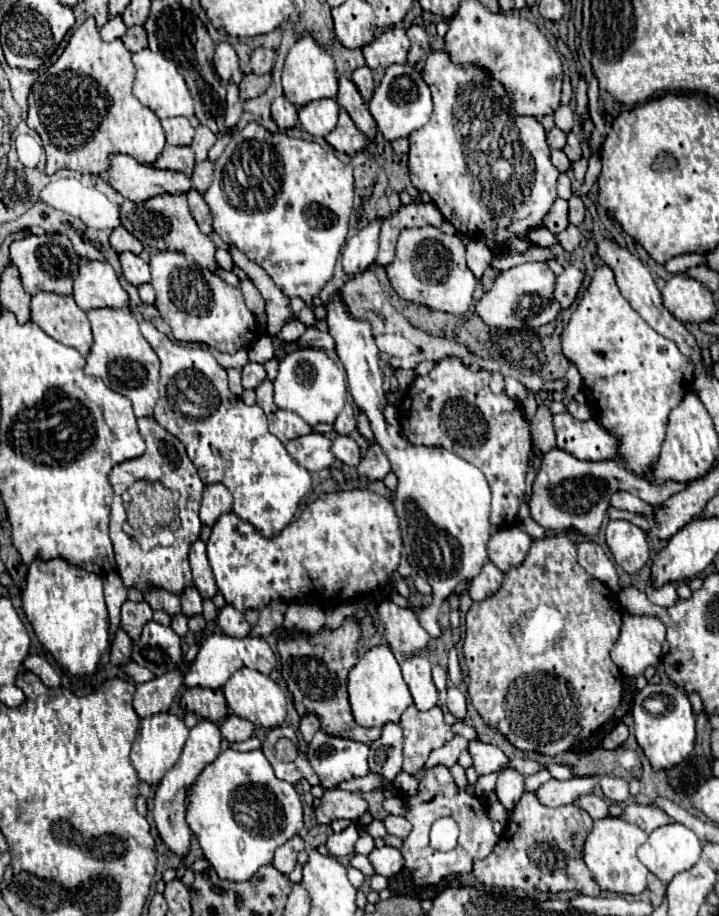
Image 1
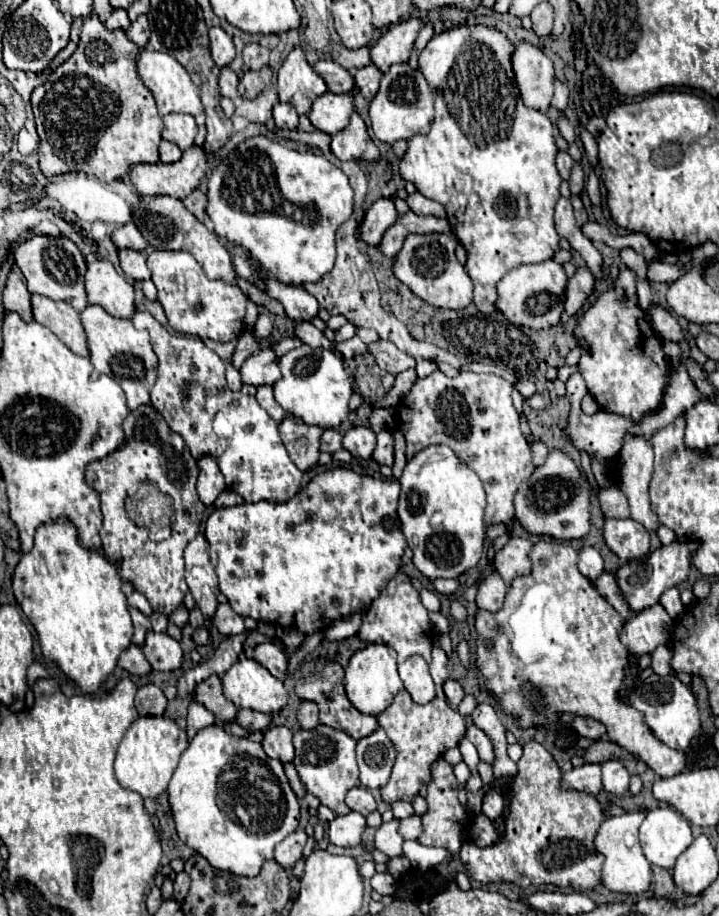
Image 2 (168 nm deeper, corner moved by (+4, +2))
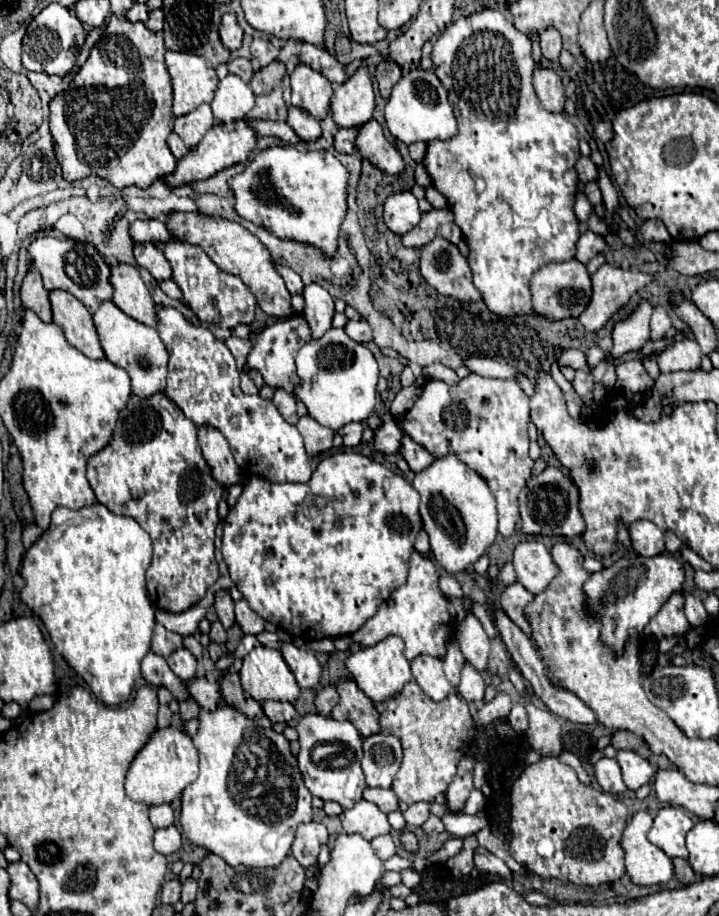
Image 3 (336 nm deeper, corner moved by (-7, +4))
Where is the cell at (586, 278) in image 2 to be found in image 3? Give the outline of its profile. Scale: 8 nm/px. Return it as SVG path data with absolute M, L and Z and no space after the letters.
M604 263L592 275L592 301L578 317L588 331L600 331L624 307L638 289L650 283L650 275L634 273Z

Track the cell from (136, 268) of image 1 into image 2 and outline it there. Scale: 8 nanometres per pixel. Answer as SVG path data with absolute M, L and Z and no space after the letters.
M121 249L119 251L119 259L121 259L121 269L125 275L133 277L135 281L143 281L143 279L151 279L151 273L147 269L145 257L139 251L133 249Z

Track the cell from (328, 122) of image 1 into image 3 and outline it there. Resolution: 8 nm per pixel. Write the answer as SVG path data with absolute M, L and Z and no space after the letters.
M368 63L336 87L330 101L332 117L340 127L360 127L372 119L374 113L374 87L368 73Z

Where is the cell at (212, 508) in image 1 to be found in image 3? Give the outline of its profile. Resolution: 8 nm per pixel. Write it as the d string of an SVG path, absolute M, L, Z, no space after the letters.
M200 425L198 427L198 441L204 453L204 459L212 467L212 475L216 481L224 487L242 483L242 471L236 465L232 451L228 447L226 437L212 425Z

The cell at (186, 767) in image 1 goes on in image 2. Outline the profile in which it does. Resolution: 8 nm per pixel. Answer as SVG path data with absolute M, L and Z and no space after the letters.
M191 701L189 715L187 715L187 741L191 741L201 729L211 727L215 723L215 715L207 711L203 705Z

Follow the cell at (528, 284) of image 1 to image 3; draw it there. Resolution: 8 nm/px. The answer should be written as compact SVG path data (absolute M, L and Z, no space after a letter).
M576 259L562 261L562 263L548 263L548 265L540 267L532 277L534 311L546 319L560 321L560 319L568 319L568 317L578 317L588 307L590 295L592 295L590 273L586 271L586 265Z

